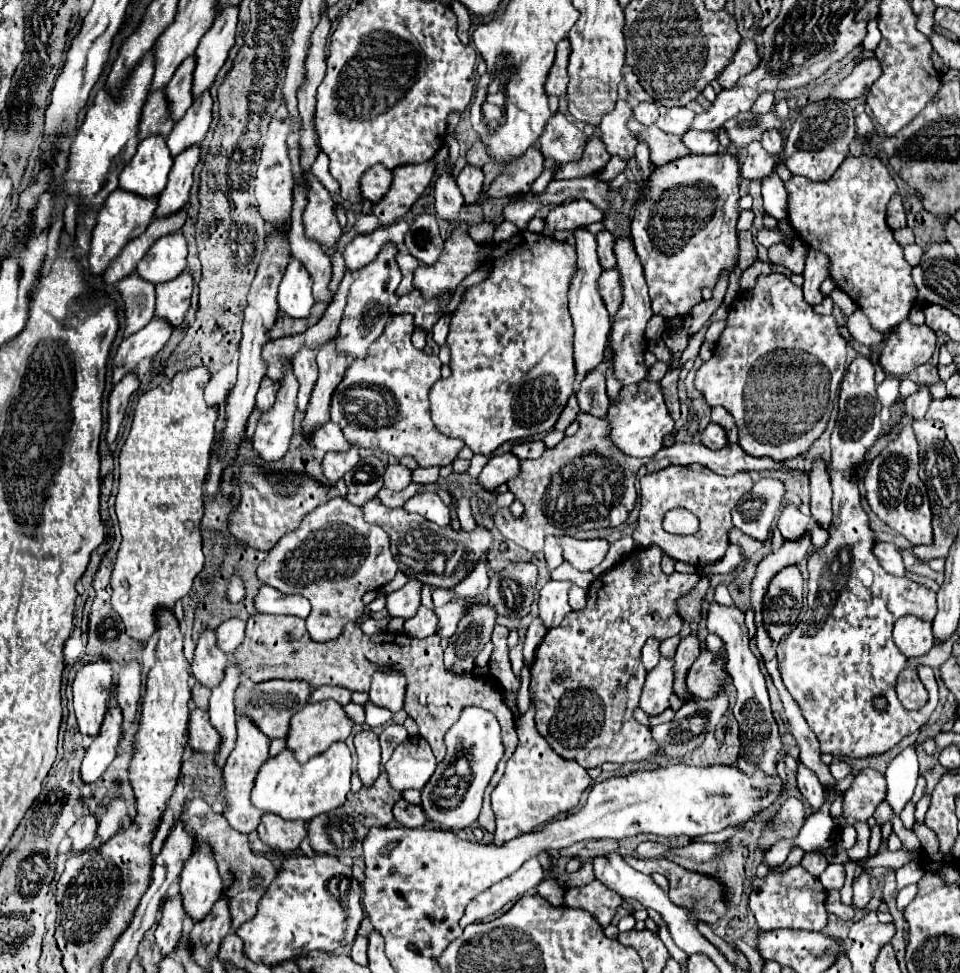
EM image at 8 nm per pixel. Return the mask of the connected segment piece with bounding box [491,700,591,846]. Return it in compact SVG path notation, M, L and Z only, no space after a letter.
M533 700L529 704L527 714L517 718L517 734L519 746L511 760L507 762L505 774L499 786L491 794L491 804L495 814L495 832L493 844L501 844L525 834L533 832L535 826L551 820L559 812L567 812L575 808L591 784L591 778L585 768L581 768L573 760L565 760L545 744L543 736L537 732L533 720Z

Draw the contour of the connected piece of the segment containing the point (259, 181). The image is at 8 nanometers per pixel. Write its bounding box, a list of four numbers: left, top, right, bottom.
[255,104,293,226]

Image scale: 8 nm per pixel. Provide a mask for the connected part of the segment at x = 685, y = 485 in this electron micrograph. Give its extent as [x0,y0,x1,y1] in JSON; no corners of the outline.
[633,464,753,566]

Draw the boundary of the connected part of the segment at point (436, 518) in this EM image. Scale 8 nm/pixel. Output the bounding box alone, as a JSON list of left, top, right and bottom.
[403,492,451,526]

